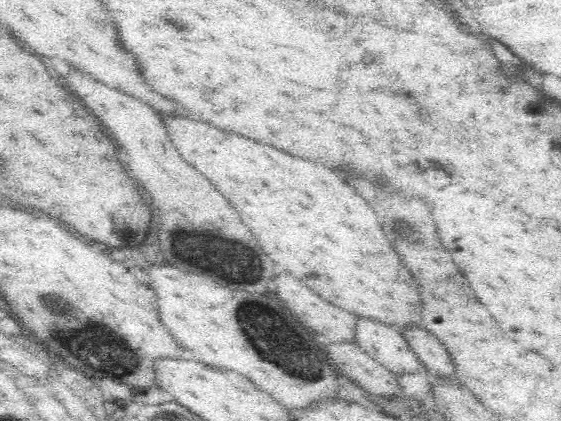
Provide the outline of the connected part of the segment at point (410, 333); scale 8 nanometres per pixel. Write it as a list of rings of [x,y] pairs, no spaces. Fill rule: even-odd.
[[[409,326],[400,331],[417,355],[418,360],[421,360],[421,365],[432,370],[444,365],[444,362],[451,366],[451,357],[445,344],[426,328]]]

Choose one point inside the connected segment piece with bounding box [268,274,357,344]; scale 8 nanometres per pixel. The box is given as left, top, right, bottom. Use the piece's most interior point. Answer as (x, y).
(316, 315)

